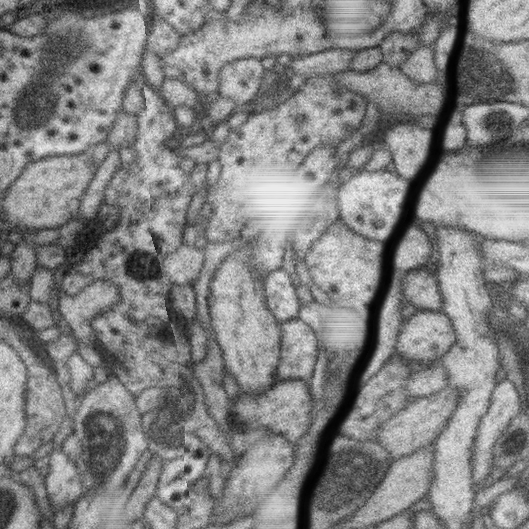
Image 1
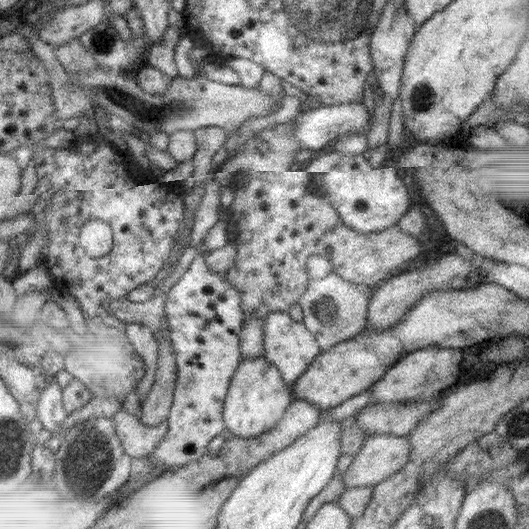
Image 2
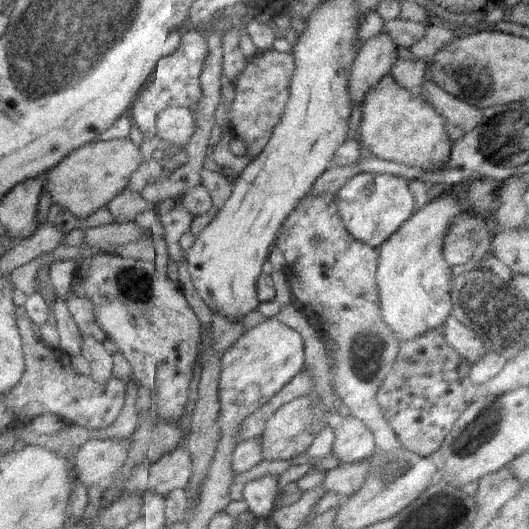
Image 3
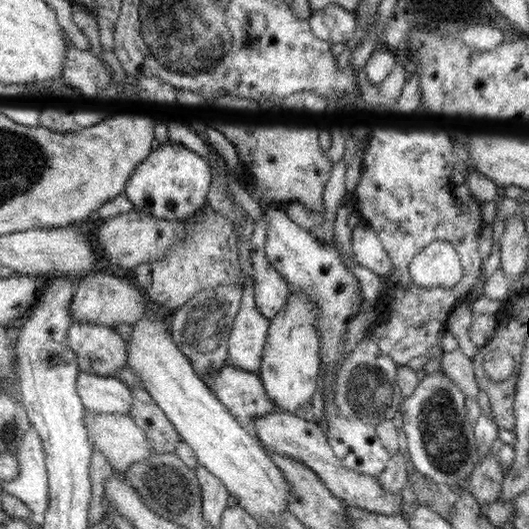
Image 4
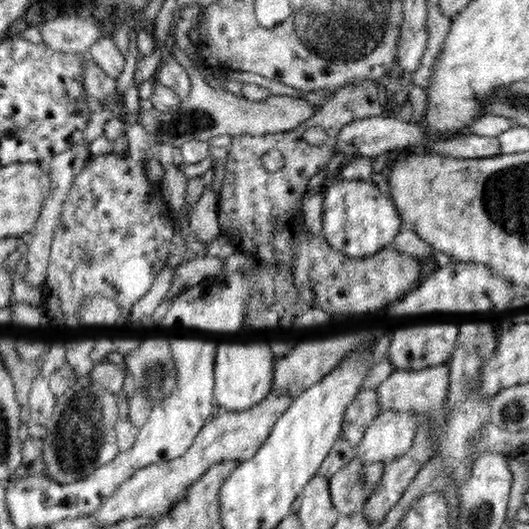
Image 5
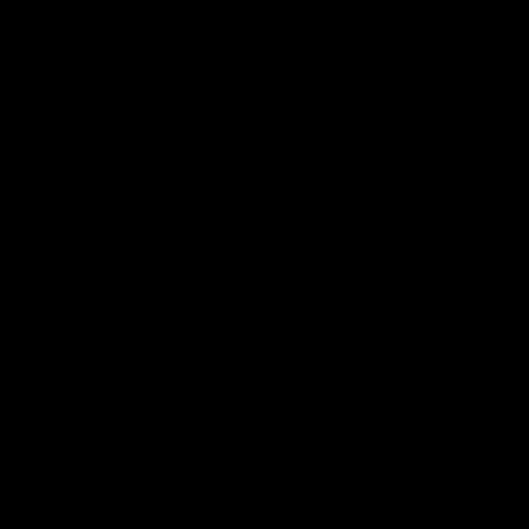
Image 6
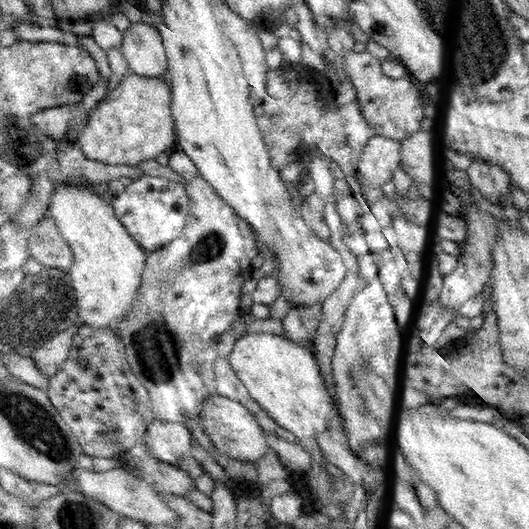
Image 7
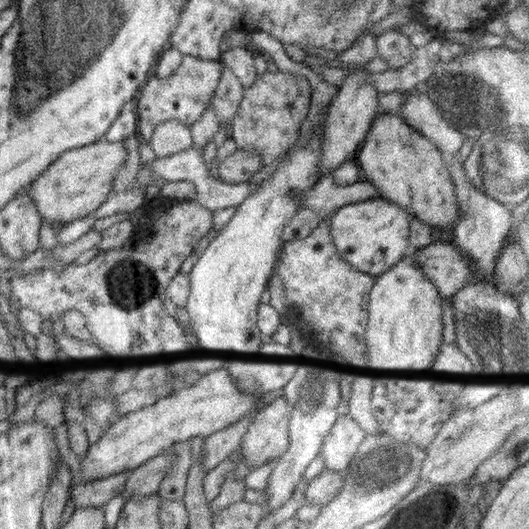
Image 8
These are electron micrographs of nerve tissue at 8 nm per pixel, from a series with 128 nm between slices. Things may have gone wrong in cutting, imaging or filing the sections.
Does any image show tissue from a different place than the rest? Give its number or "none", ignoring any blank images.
none

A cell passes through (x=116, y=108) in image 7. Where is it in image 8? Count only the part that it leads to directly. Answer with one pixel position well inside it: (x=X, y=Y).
(x=408, y=169)

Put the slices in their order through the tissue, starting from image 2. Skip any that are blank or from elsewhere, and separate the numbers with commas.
2, 5, 4, 1, 8, 3, 7

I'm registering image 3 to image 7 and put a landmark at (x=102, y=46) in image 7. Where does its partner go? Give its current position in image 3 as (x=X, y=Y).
(x=426, y=40)

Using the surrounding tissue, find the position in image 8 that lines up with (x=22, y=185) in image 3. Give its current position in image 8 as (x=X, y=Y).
(x=22, y=188)

